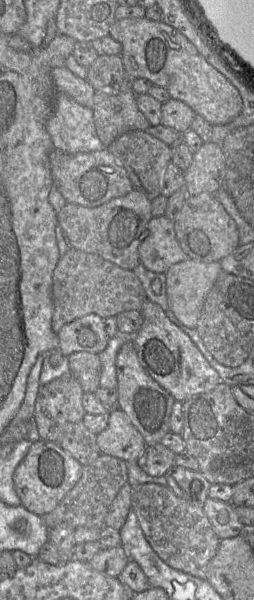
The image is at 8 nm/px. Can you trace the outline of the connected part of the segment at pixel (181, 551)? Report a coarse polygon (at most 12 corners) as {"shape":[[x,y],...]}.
{"shape":[[132,486],[131,509],[166,565],[205,579],[220,539],[202,506]]}

